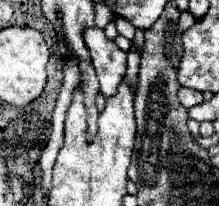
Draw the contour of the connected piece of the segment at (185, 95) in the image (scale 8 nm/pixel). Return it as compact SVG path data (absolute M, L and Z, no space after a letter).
M181 88L179 90L179 102L185 108L193 108L193 106L197 106L197 104L203 102L203 94L199 94L197 90L191 90L191 88Z

